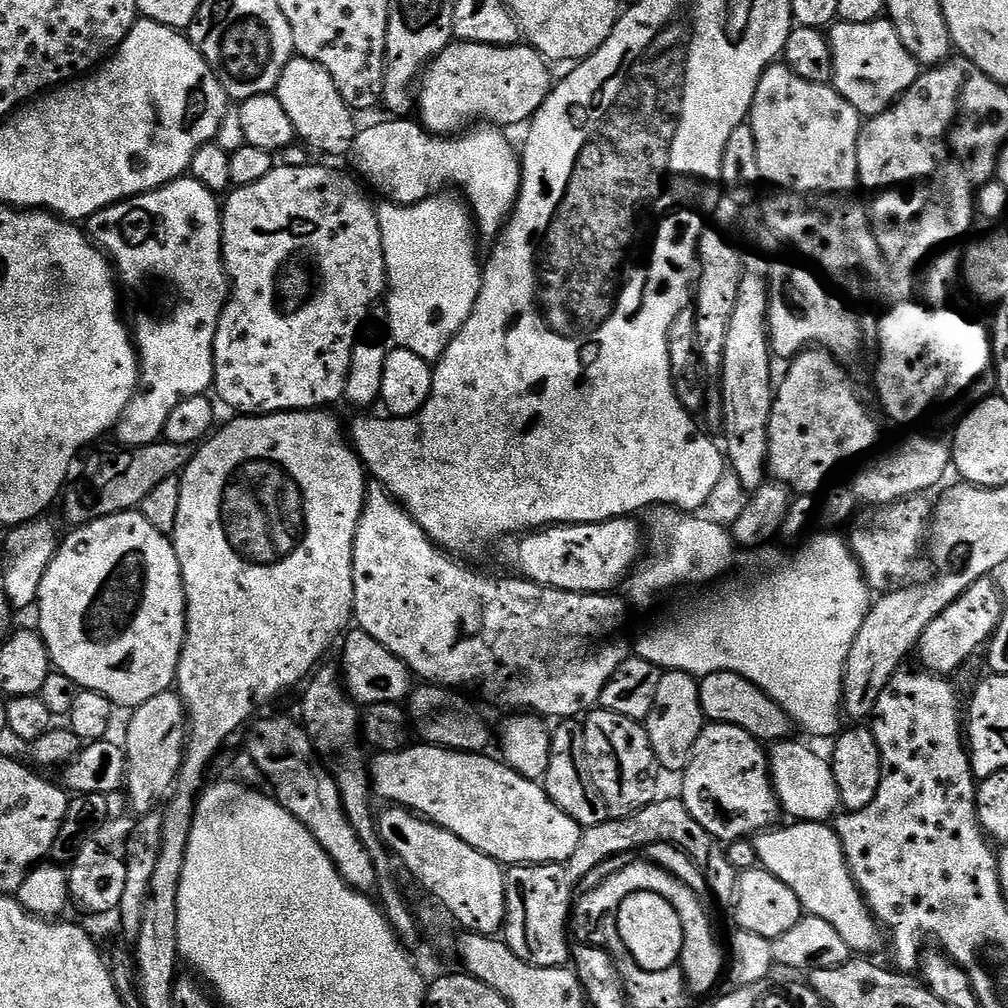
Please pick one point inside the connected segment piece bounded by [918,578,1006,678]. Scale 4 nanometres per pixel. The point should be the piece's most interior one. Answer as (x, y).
(972, 621)

